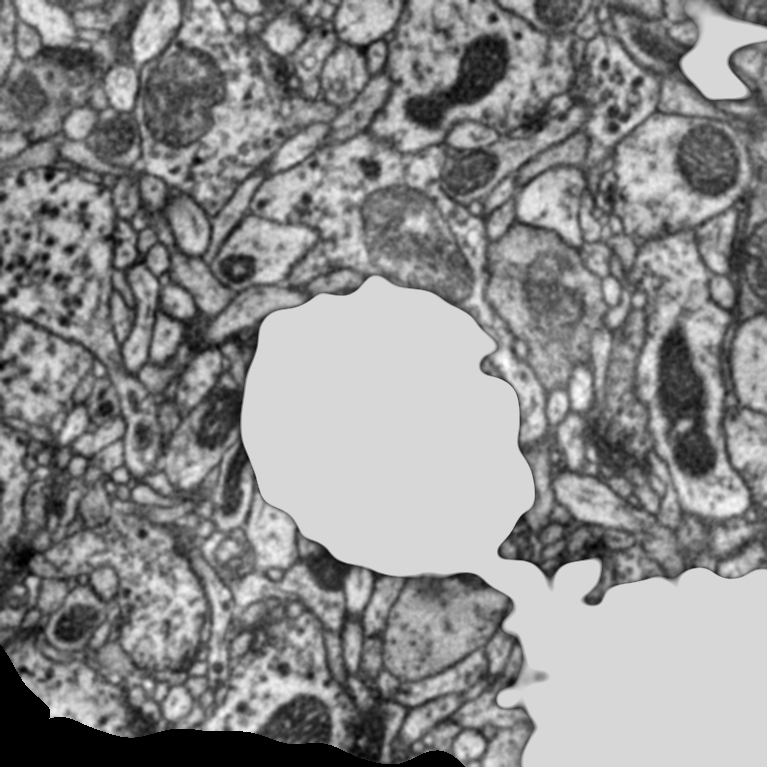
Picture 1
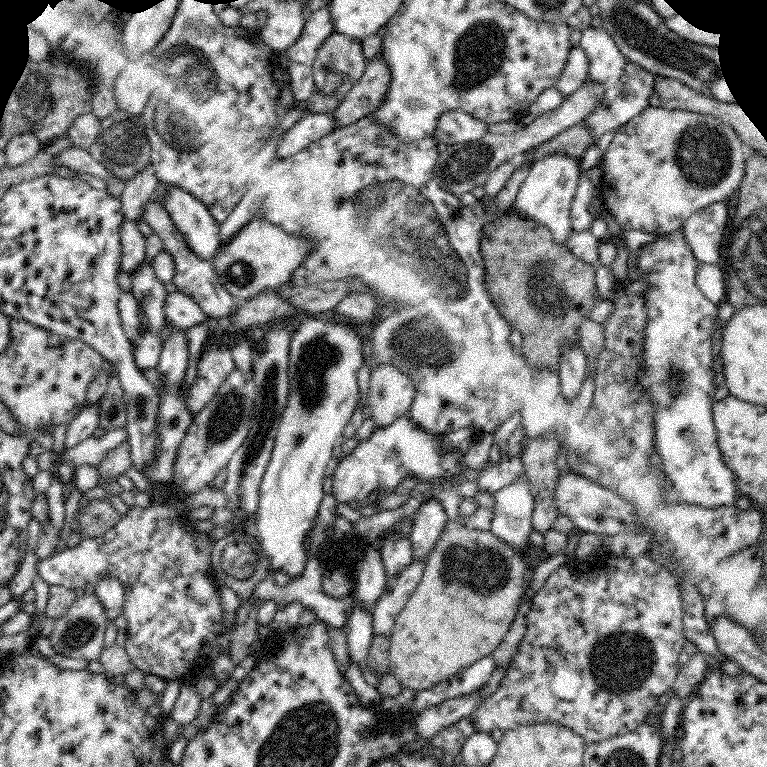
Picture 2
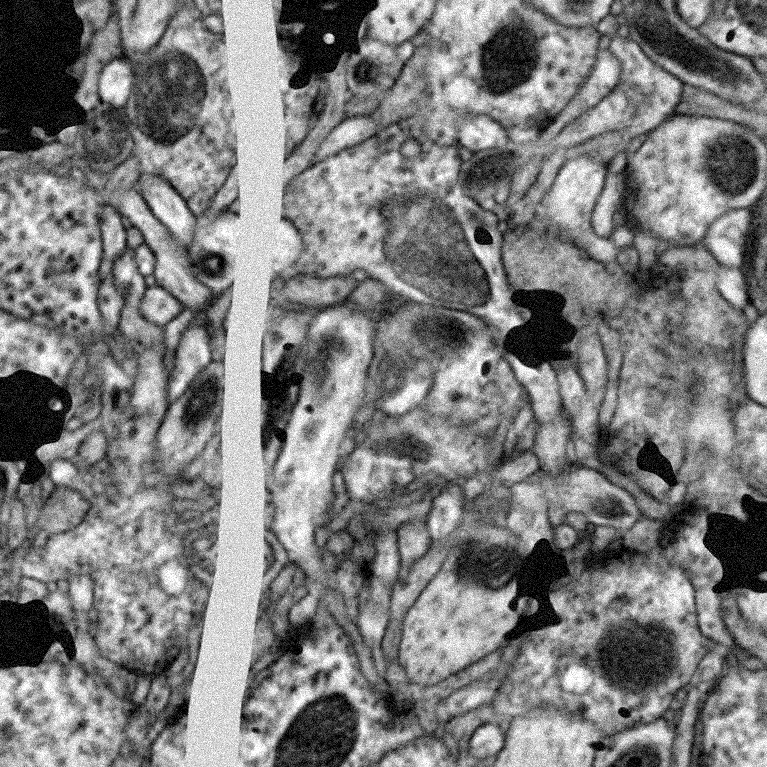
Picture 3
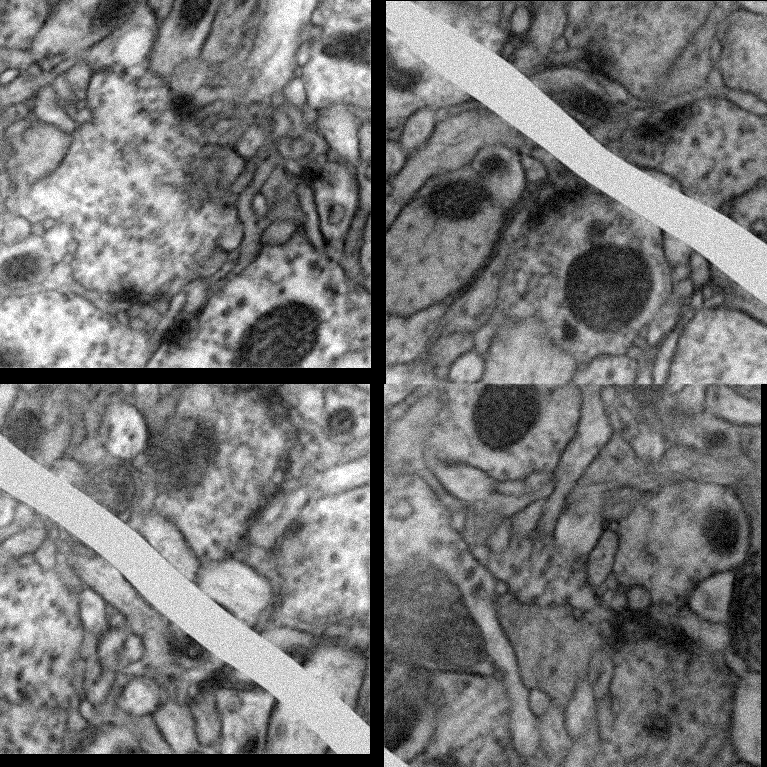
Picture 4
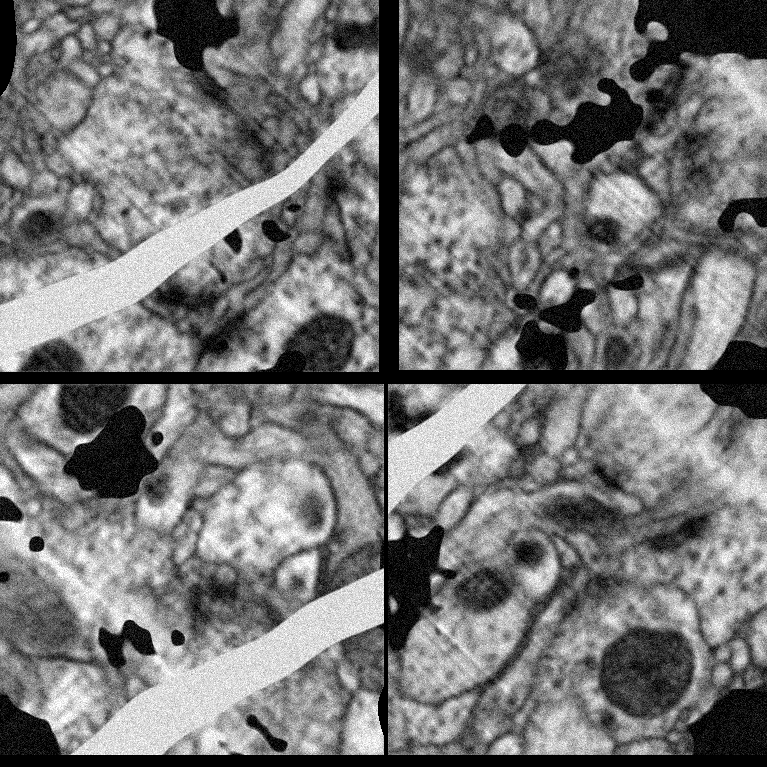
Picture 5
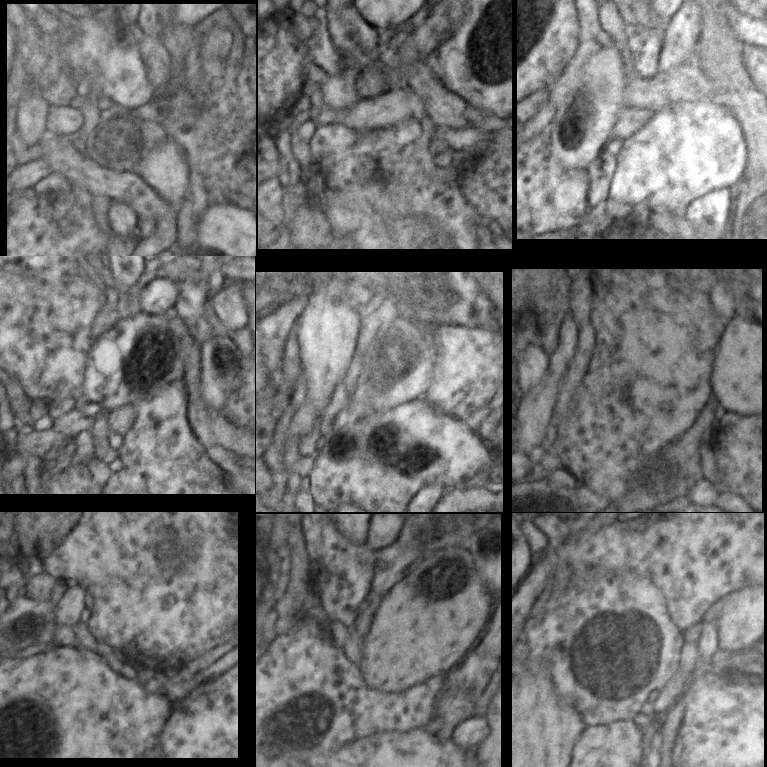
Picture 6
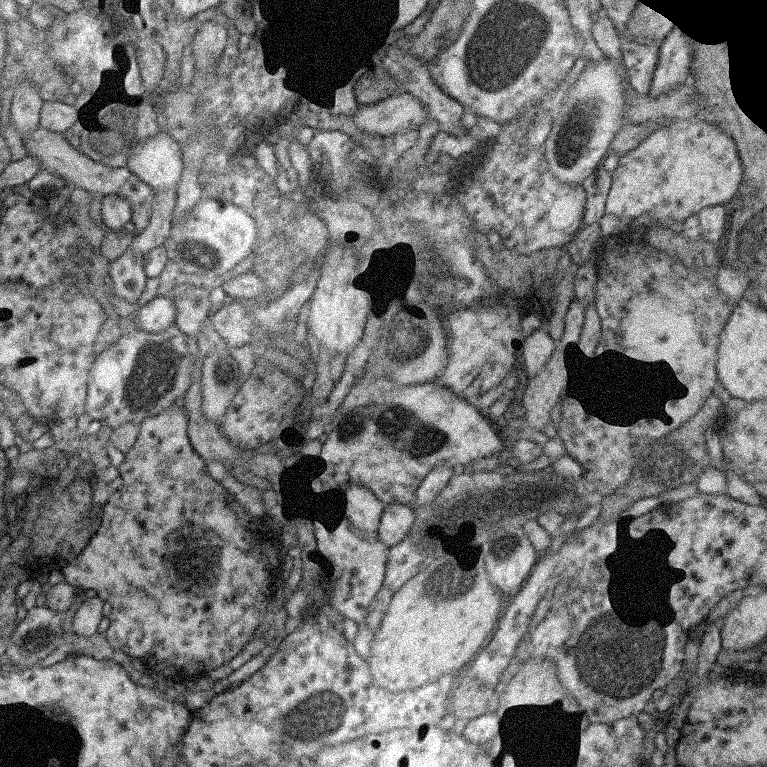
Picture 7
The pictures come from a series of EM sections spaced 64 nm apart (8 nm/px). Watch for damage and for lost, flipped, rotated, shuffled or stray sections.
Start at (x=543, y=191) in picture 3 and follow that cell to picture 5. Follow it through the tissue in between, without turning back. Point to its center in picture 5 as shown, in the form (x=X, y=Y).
(x=179, y=411)

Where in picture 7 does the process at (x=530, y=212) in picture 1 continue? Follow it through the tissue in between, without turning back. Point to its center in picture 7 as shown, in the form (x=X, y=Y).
(x=583, y=132)

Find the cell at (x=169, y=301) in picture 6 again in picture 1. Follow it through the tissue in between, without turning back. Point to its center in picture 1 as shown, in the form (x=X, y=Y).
(x=174, y=300)

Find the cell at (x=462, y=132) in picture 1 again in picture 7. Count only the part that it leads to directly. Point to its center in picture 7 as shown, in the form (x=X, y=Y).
(x=415, y=76)

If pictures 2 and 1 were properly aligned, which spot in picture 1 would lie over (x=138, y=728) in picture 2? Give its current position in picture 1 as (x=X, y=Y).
(x=131, y=721)

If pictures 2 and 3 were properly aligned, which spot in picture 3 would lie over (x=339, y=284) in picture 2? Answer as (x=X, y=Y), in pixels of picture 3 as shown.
(x=348, y=279)

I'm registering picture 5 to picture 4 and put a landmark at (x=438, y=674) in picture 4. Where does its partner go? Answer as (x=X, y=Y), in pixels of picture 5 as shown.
(x=34, y=660)

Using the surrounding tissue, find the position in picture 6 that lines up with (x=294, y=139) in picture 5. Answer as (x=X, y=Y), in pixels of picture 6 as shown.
(x=286, y=539)

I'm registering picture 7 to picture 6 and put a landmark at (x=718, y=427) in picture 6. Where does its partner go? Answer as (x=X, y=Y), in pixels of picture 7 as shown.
(x=724, y=414)

